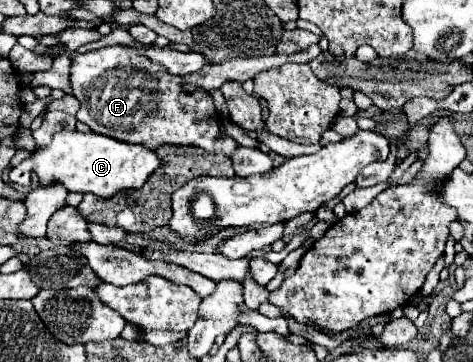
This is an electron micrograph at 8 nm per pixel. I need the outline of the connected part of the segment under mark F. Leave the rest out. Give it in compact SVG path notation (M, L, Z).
M106 46L98 50L88 50L84 54L76 54L70 66L70 90L72 96L80 100L80 110L76 118L86 124L92 132L110 136L114 140L126 144L142 144L150 150L156 150L164 142L172 144L190 144L200 146L210 152L222 152L232 156L236 150L236 142L228 136L220 136L220 124L214 120L216 108L210 94L182 94L182 86L178 86L180 76L168 74L164 66L150 62L146 56L140 56L132 48L124 46Z

